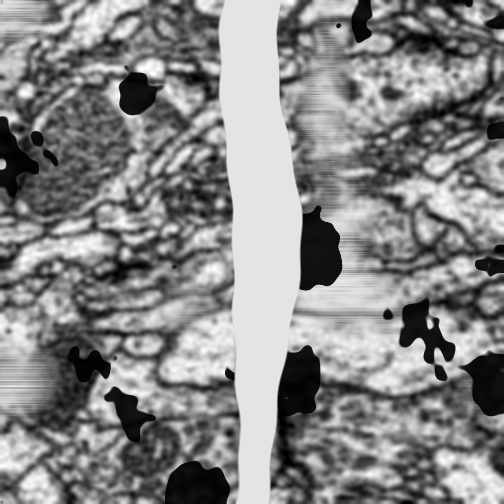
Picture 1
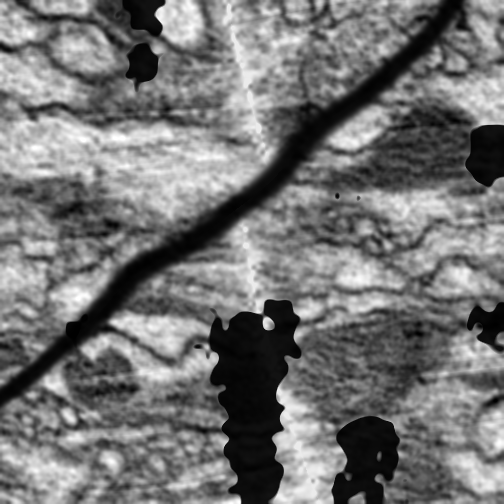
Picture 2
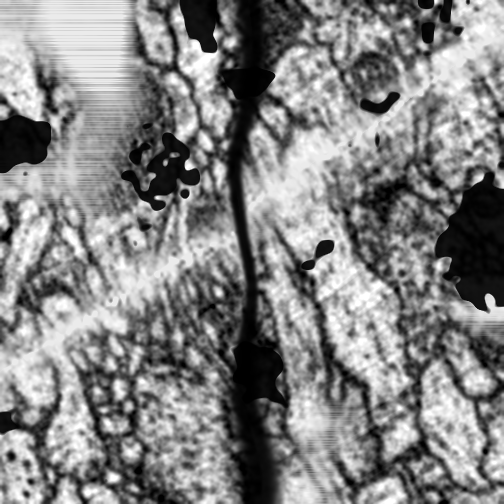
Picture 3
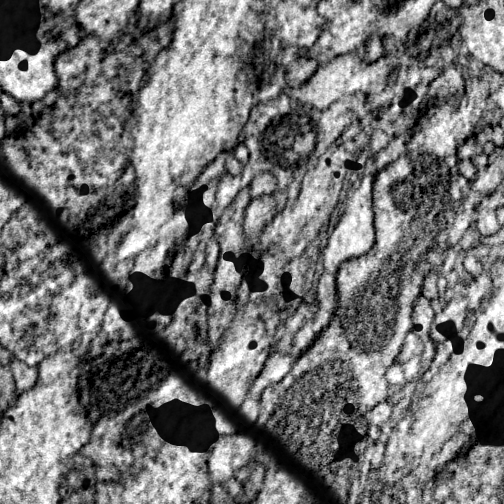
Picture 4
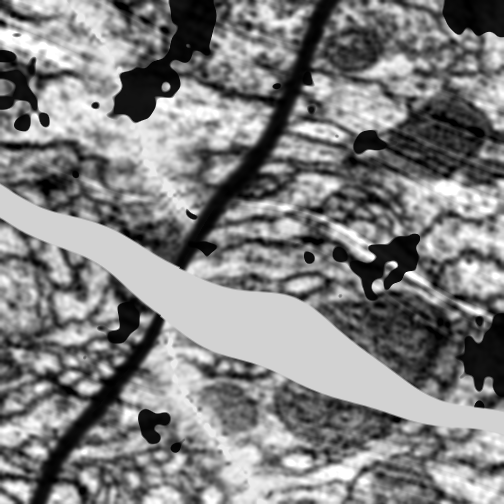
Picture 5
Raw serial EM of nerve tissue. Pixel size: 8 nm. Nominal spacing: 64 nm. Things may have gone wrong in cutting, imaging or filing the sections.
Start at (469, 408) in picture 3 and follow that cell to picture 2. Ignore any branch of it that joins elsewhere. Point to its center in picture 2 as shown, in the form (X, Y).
(31, 75)

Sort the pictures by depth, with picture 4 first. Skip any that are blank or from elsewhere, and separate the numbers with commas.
4, 2, 5, 1, 3

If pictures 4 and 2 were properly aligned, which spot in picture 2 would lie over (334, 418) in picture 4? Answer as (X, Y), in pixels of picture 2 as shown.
(334, 384)

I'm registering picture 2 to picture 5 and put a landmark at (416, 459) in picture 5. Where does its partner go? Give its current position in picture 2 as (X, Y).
(423, 443)

